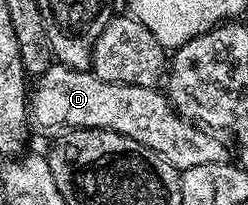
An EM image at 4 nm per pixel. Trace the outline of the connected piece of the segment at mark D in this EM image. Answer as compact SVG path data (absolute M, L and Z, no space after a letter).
M52 64L43 74L37 75L36 82L38 87L29 91L30 99L30 121L35 127L38 126L42 130L54 130L53 132L65 132L68 130L111 130L112 132L120 132L124 136L128 136L132 140L136 140L140 144L144 144L144 148L148 148L152 152L156 152L156 156L160 156L168 164L172 164L175 170L181 172L192 168L196 164L208 164L209 162L220 162L227 157L226 146L218 139L209 129L203 128L201 125L195 124L189 118L183 118L173 106L170 105L169 97L161 89L155 87L136 87L125 86L122 83L108 83L100 79L90 70L73 70L61 64Z

